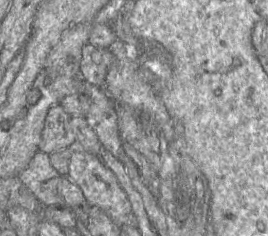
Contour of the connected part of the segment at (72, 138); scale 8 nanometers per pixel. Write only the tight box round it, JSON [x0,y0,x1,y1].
[39,104,76,155]

